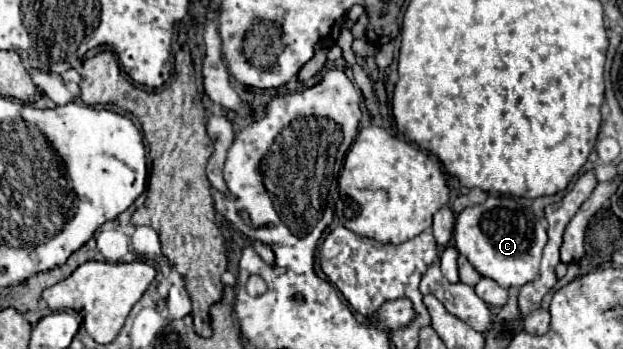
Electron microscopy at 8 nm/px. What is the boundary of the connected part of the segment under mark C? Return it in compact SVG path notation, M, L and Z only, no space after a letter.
M489 197L481 205L473 205L457 215L453 241L457 251L483 275L501 287L523 287L539 279L539 263L547 245L547 227L533 211L513 197Z

